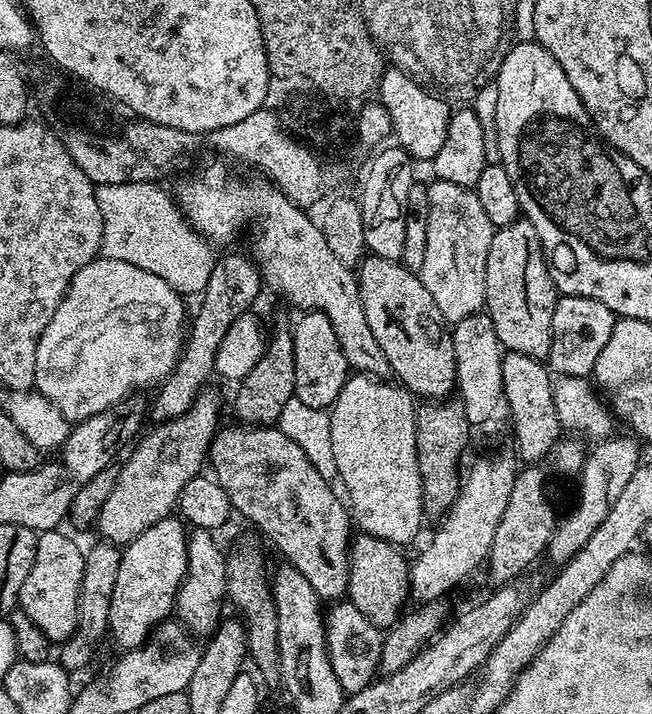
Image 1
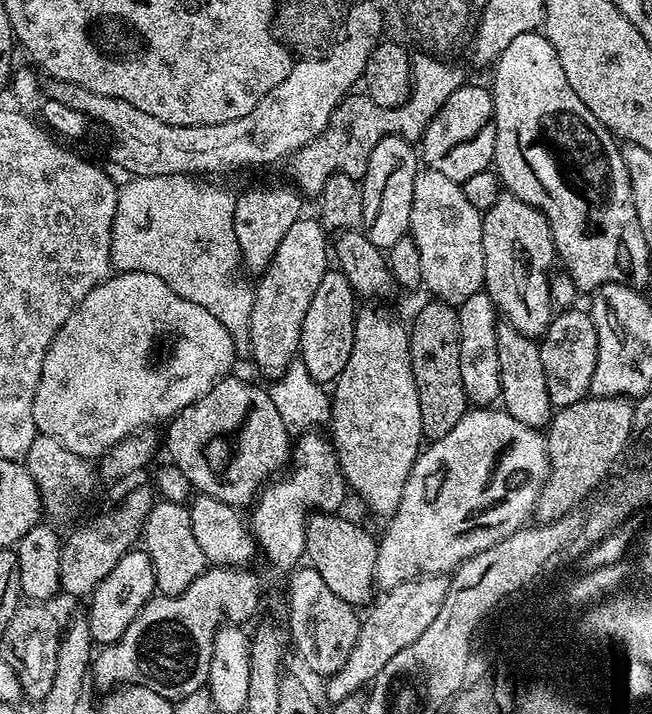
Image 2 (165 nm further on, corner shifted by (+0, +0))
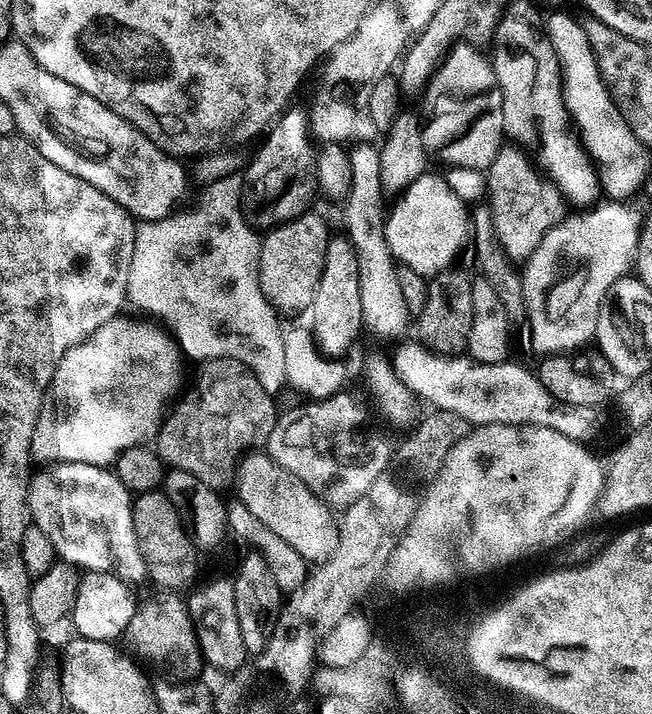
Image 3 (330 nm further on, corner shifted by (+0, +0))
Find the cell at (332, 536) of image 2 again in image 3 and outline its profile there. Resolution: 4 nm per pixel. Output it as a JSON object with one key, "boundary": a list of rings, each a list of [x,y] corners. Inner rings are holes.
{"boundary":[[[252,450],[241,455],[235,468],[235,499],[245,503],[267,529],[274,530],[307,562],[326,561],[334,556],[339,544],[337,517],[333,509],[318,499],[293,472],[282,470],[282,466],[278,466],[278,462],[268,457],[264,450]]]}

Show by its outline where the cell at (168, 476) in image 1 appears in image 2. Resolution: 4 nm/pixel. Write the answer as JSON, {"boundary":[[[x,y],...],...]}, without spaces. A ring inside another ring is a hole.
{"boundary":[[[148,488],[134,489],[121,504],[114,505],[109,512],[102,513],[78,532],[66,536],[60,546],[60,587],[65,593],[68,591],[72,596],[87,597],[98,582],[102,582],[102,578],[118,566],[121,558],[137,547],[154,503],[153,489]]]}

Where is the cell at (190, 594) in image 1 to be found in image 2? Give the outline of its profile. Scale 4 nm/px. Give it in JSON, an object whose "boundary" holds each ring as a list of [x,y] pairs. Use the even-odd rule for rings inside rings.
{"boundary":[[[166,499],[153,503],[144,523],[142,548],[152,560],[156,575],[156,590],[162,596],[182,594],[206,569],[204,555],[190,526],[188,508],[183,504],[175,504]]]}

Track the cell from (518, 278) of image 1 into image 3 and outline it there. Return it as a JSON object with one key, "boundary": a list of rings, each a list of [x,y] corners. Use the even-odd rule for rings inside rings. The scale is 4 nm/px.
{"boundary":[[[505,143],[498,150],[492,165],[486,169],[488,177],[487,197],[494,214],[494,224],[502,246],[513,262],[524,262],[538,249],[546,234],[566,216],[566,201],[560,187],[532,160],[523,147]]]}

